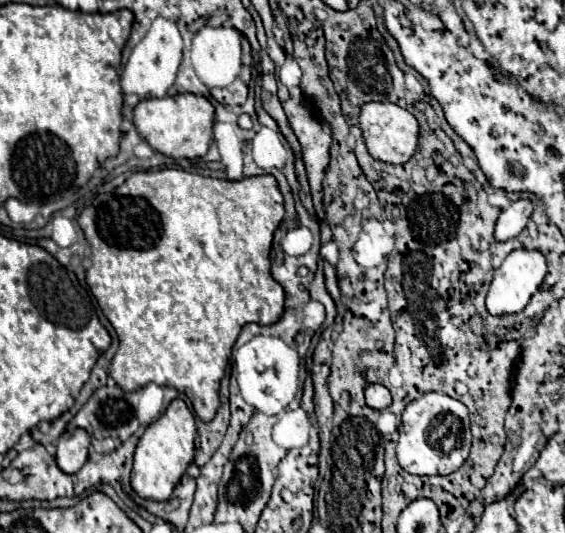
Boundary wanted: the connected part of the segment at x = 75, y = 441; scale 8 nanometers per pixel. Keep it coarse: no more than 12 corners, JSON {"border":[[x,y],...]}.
{"border":[[67,429],[57,441],[55,461],[69,475],[87,461],[89,435]]}

